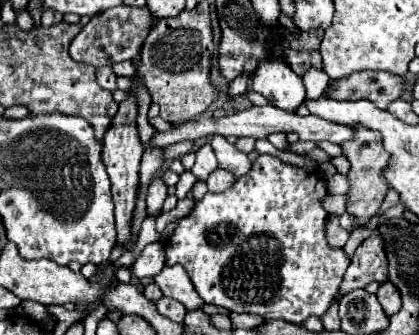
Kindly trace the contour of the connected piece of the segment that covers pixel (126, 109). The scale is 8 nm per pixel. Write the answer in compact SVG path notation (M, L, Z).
M130 91L130 97L120 103L120 109L112 121L112 127L106 131L104 139L104 151L102 159L106 165L106 171L112 181L112 197L116 205L116 231L118 231L118 243L128 243L132 239L130 235L130 219L132 211L136 205L136 189L138 189L138 167L140 167L140 157L142 157L142 147L136 131L136 99L134 93Z

